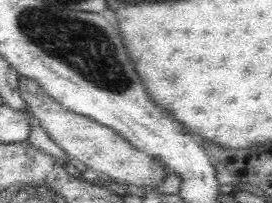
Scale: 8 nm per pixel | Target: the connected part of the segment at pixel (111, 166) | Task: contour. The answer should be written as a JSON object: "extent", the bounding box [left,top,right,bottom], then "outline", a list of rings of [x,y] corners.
{"extent":[17,74,167,187],"outline":[[[18,74],[17,86],[21,98],[31,107],[32,113],[40,121],[41,128],[47,133],[49,140],[60,146],[74,160],[84,162],[90,170],[99,175],[108,174],[116,183],[144,184],[146,187],[158,186],[167,176],[160,162],[137,150],[108,126],[96,122],[93,118],[64,109],[56,100],[45,94],[36,82]]]}

